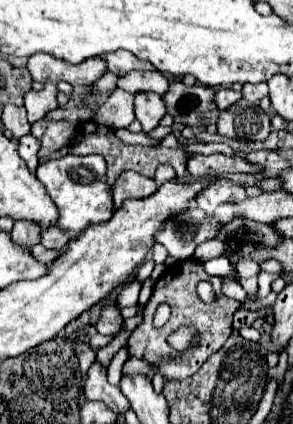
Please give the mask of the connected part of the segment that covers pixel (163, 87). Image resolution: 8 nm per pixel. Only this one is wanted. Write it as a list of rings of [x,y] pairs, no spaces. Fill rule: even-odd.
[[[129,72],[119,78],[119,88],[135,94],[135,92],[155,92],[155,94],[165,94],[169,88],[169,80],[163,72]]]

